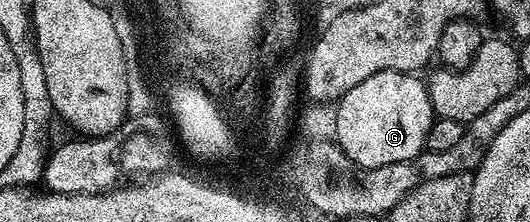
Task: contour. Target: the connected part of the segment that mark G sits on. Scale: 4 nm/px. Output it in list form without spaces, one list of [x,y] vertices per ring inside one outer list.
[[[379,71],[374,73],[374,77],[366,77],[362,85],[354,85],[350,93],[339,99],[334,139],[350,157],[350,161],[359,167],[394,165],[398,161],[410,161],[424,150],[426,133],[430,133],[434,112],[425,80],[416,78],[420,77],[407,71]]]

